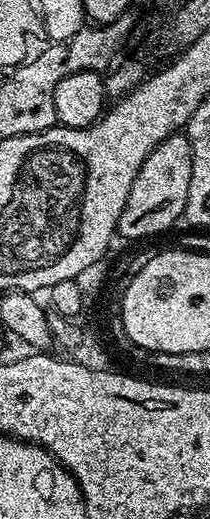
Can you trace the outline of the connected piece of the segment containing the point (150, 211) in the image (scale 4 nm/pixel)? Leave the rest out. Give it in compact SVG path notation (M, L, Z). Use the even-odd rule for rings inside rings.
M182 132L172 133L165 138L155 150L141 163L141 171L137 171L137 179L133 179L133 187L129 191L129 199L125 199L125 207L121 211L121 219L117 230L123 237L155 237L163 233L175 220L182 218L187 211L189 195L189 179L193 175L191 162L191 141Z

